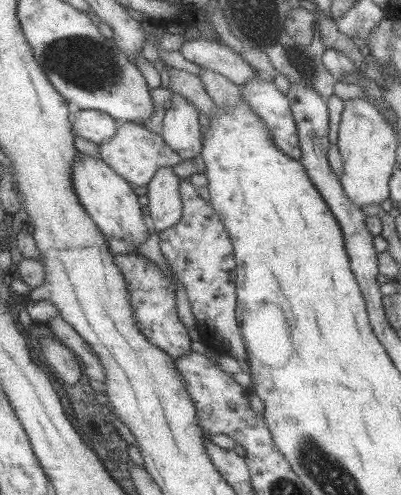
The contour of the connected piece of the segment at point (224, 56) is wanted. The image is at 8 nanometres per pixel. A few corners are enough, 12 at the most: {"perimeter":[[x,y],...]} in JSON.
{"perimeter":[[201,37],[183,56],[241,90],[261,72],[223,42]]}

